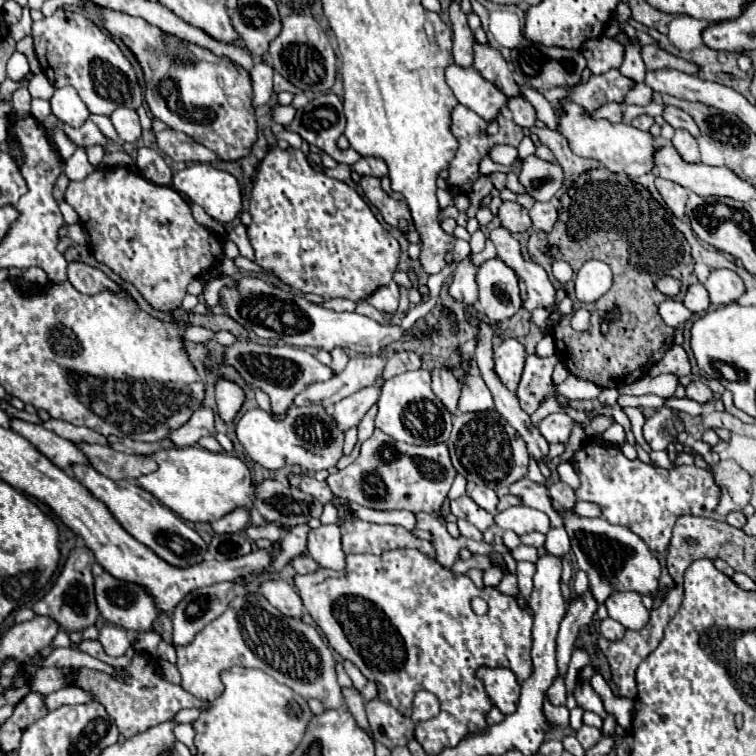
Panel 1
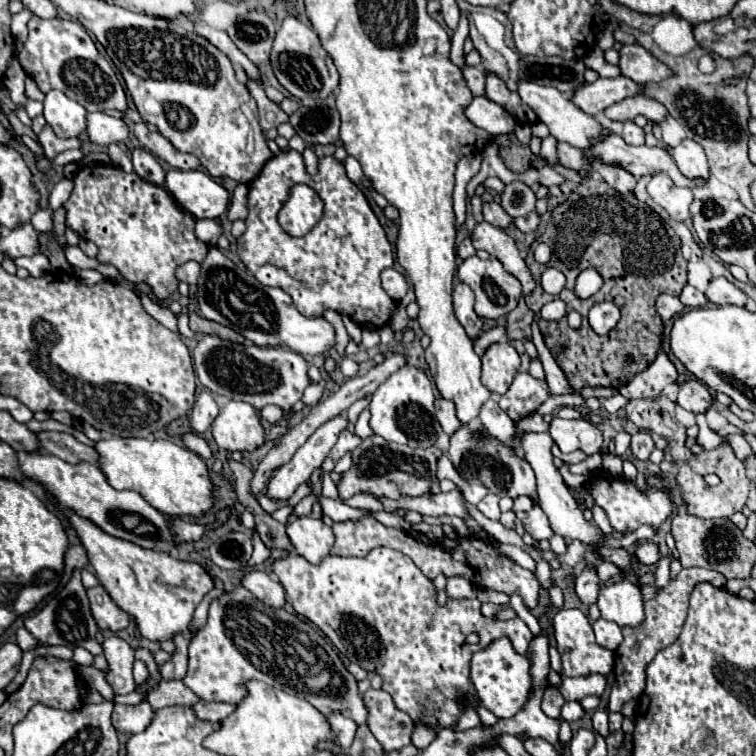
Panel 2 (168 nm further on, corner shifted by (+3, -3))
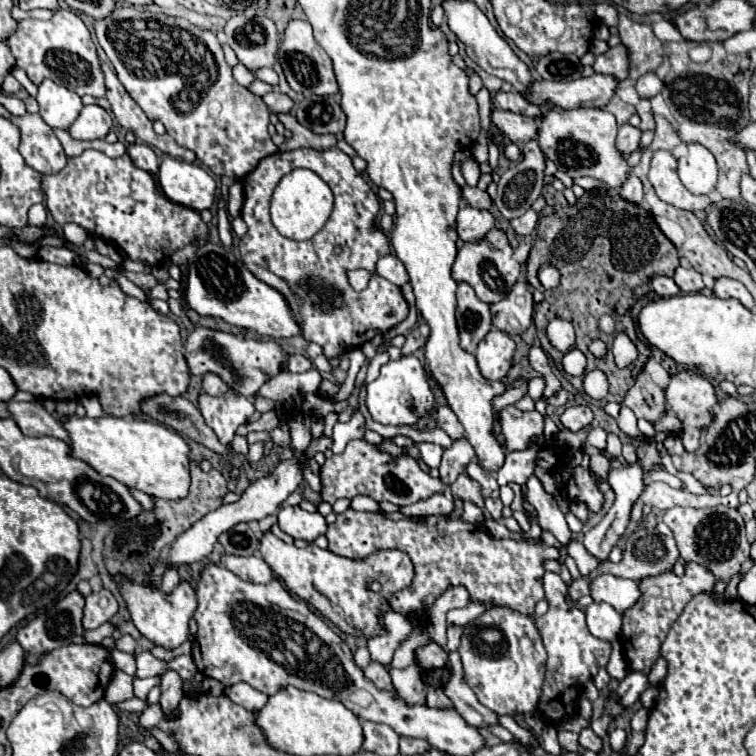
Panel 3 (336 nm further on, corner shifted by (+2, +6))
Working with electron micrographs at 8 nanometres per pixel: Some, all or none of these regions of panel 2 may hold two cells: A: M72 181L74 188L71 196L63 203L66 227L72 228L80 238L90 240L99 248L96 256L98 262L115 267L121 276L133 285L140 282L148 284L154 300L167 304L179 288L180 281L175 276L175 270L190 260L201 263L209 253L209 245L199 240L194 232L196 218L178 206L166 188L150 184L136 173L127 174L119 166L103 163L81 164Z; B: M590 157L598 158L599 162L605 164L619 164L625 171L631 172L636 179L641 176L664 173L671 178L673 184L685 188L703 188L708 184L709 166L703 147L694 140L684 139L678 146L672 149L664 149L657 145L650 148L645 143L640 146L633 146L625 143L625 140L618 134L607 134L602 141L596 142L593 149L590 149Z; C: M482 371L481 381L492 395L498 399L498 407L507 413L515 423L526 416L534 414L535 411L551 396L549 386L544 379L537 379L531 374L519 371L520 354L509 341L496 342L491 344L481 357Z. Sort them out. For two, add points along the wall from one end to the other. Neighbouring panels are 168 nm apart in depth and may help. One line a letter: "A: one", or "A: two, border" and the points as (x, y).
A: one
B: two, border (669, 149), (673, 163), (682, 174), (690, 178), (707, 179)
C: two, border (518, 370), (509, 387), (502, 394), (496, 396)

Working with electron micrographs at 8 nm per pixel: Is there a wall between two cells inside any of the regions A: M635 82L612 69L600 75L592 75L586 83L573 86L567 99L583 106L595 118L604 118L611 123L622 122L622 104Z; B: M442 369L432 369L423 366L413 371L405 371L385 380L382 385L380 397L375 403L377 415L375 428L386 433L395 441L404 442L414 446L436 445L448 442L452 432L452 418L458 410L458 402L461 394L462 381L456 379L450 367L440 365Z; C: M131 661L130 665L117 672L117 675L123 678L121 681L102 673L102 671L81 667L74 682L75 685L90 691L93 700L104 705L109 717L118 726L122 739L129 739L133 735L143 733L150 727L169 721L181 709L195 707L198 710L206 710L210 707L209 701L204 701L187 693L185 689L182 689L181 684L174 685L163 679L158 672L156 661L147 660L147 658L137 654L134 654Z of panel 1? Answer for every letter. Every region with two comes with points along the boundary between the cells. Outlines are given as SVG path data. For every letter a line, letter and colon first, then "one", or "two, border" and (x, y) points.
A: two, border (621, 104), (610, 101), (602, 104), (592, 113)
B: two, border (431, 369), (430, 386), (432, 391), (436, 398), (452, 414)
C: one

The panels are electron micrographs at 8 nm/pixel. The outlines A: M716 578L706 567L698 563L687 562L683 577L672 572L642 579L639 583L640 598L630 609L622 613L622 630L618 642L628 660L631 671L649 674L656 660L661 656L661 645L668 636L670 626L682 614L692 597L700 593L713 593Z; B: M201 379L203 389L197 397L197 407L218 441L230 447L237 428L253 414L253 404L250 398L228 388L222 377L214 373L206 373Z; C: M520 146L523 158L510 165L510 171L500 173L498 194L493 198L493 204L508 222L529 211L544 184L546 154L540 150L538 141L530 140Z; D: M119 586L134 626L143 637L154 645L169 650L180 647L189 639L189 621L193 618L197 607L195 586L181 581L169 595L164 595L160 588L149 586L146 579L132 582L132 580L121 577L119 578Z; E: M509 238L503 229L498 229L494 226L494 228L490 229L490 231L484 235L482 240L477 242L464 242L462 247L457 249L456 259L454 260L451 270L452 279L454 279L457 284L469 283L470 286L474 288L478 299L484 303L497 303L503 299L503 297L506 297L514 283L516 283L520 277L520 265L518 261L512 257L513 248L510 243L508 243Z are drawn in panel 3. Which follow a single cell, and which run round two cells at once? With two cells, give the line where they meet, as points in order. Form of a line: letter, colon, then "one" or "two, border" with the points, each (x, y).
A: one
B: two, border (228, 388), (224, 393), (217, 396), (202, 390)
C: one
D: one
E: one

